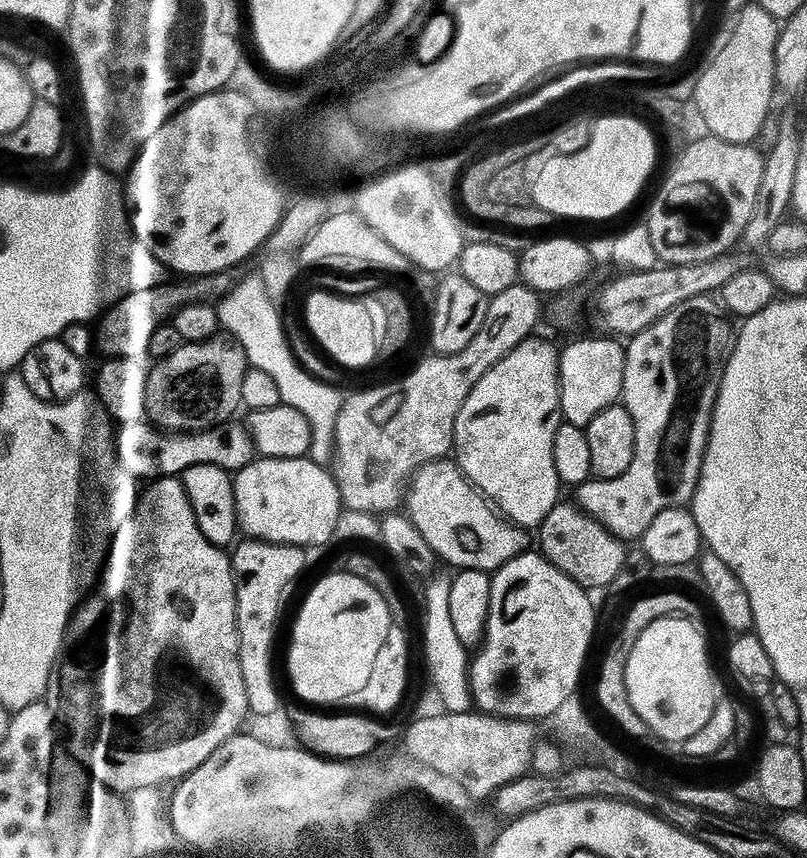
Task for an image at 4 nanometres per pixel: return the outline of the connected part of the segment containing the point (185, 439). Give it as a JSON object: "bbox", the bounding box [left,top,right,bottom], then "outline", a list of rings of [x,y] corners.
{"bbox":[114,420,257,482],"outline":[[[135,420],[119,425],[115,429],[114,439],[116,441],[116,457],[126,470],[126,474],[135,476],[137,481],[151,482],[160,480],[163,476],[180,476],[190,466],[218,466],[225,468],[233,474],[248,465],[249,459],[257,455],[255,445],[252,443],[252,436],[243,423],[229,422],[215,428],[203,428],[200,432],[169,432],[165,429],[153,426],[144,420]]]}

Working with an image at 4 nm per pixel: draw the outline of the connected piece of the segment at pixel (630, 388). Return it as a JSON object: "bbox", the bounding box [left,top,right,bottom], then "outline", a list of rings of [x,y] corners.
{"bbox":[574,295,734,542],"outline":[[[711,295],[690,297],[627,341],[620,400],[634,422],[634,458],[630,458],[630,466],[626,466],[618,478],[589,479],[587,490],[577,491],[580,493],[574,496],[574,503],[584,513],[592,516],[611,536],[617,536],[622,542],[639,541],[646,526],[650,526],[662,510],[691,505],[702,470],[712,408],[716,405],[716,391],[720,389],[724,361],[734,343],[734,328],[720,317],[719,311],[721,309]]]}

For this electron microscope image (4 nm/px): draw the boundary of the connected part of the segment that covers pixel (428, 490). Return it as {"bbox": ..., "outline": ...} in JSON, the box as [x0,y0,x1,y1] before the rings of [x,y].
{"bbox":[402,459,529,574],"outline":[[[455,459],[423,464],[408,481],[402,504],[407,517],[429,543],[430,550],[441,561],[453,564],[453,569],[473,568],[491,574],[529,547],[529,533],[501,515],[484,493],[465,477]]]}

